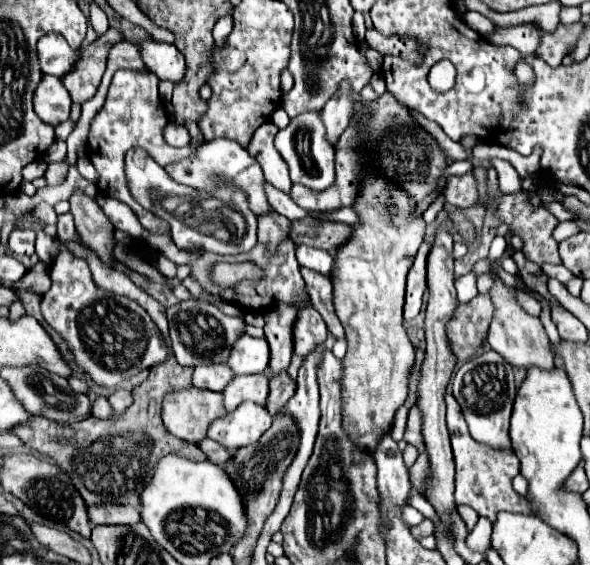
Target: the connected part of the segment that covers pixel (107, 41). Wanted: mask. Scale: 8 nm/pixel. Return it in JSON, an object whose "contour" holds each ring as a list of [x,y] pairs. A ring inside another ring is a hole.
{"contour":[[[109,28],[93,44],[81,48],[73,70],[61,78],[61,82],[65,84],[65,88],[71,94],[73,102],[83,104],[85,100],[89,100],[95,94],[95,90],[101,82],[101,76],[105,72],[103,58],[107,56],[107,46],[121,42],[121,40],[123,40],[123,36],[117,30]]]}

